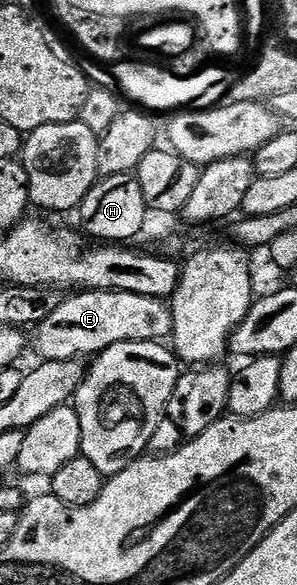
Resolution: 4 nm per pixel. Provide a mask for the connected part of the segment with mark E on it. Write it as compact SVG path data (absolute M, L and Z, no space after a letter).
M78 291L73 295L75 297L67 296L62 300L60 307L56 307L56 311L52 311L52 315L48 315L48 319L39 321L36 326L38 334L32 337L32 349L39 353L42 361L73 361L82 355L78 353L97 355L110 345L118 344L121 341L157 342L159 339L171 336L170 307L163 298L117 291Z

